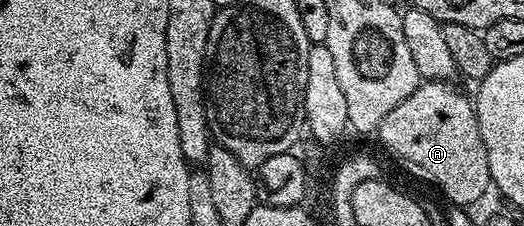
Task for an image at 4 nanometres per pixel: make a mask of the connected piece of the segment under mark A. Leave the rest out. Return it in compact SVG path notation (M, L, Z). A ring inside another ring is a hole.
M428 80L419 83L418 89L396 110L388 113L388 118L379 126L376 133L377 139L382 139L382 144L411 172L419 176L426 184L435 184L454 206L470 206L474 204L486 191L491 191L490 167L488 154L484 150L484 142L478 125L478 113L474 111L474 100L466 97L458 88L453 88L453 83L444 80Z

